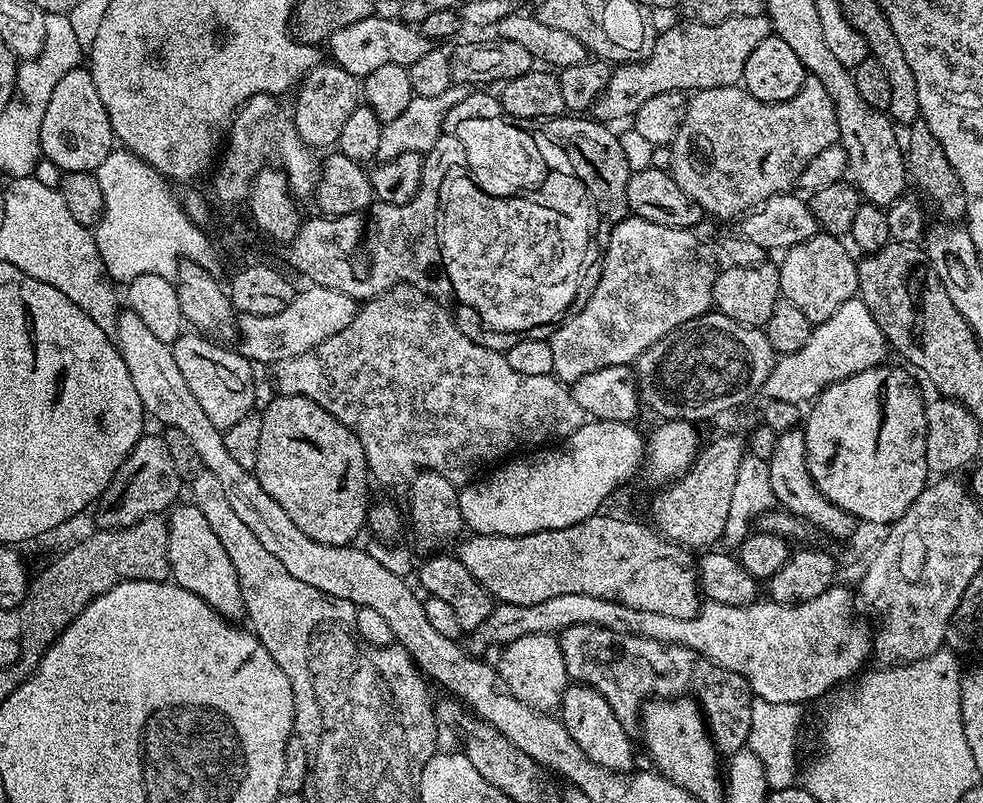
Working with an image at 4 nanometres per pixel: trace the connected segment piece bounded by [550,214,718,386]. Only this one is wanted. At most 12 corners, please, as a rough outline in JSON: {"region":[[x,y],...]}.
{"region":[[631,214],[588,301],[551,329],[571,386],[712,308],[686,228]]}

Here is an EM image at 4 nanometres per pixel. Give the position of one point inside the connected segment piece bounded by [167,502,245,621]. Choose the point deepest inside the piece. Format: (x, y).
(198, 562)

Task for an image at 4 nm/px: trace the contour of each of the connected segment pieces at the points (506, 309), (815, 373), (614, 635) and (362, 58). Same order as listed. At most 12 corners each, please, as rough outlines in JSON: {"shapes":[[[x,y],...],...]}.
{"shapes":[[[442,184],[452,295],[497,334],[555,325],[581,291],[580,185],[560,224]],[[859,298],[777,359],[762,392],[803,405],[890,349]],[[559,633],[569,681],[632,730],[653,698],[700,705],[717,753],[747,745],[746,678],[681,644]],[[374,14],[334,30],[331,63],[364,77],[407,68],[434,42],[419,27]]]}

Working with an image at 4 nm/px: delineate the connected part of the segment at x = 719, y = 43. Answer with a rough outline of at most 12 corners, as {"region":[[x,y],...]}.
{"region":[[767,15],[679,22],[637,64],[613,67],[600,122],[654,94],[730,88],[773,35]]}

